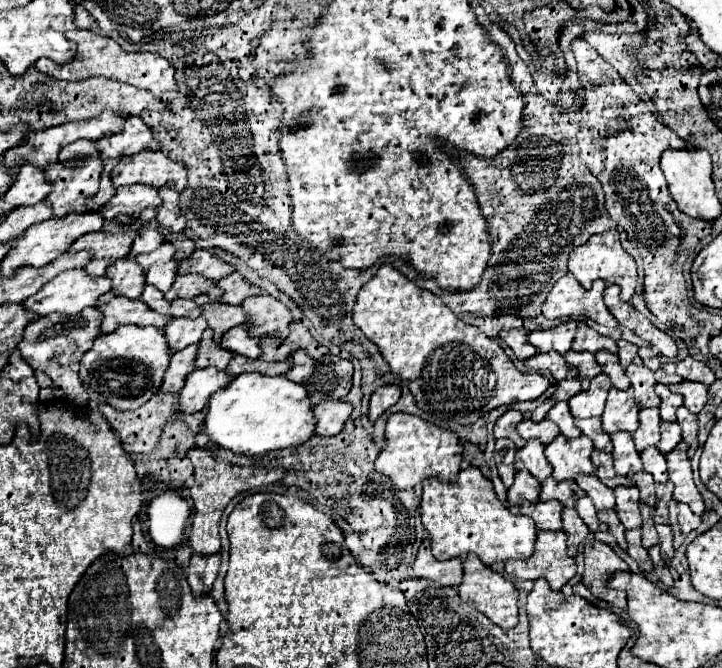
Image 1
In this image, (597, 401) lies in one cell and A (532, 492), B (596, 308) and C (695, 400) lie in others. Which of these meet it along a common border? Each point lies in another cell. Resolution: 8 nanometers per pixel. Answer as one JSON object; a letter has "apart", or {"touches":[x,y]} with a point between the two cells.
{"A":"apart","B":"apart","C":"apart"}

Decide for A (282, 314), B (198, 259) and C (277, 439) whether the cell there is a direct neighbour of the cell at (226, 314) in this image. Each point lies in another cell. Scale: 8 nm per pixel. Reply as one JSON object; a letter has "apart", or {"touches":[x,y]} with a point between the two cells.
{"A":{"touches":[246,312]},"B":"apart","C":"apart"}

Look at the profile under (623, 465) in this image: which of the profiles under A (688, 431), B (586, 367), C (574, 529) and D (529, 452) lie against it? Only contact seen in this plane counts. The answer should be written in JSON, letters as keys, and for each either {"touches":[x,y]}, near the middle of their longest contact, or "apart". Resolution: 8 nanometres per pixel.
{"A":"apart","B":"apart","C":"apart","D":"apart"}

